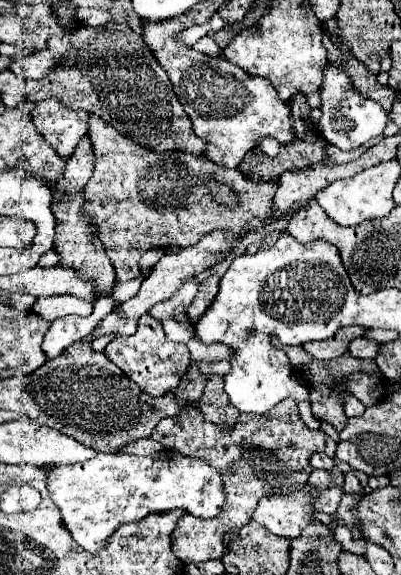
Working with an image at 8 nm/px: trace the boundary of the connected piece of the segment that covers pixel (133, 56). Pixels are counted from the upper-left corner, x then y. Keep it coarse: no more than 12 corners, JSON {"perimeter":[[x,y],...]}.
{"perimeter":[[126,23],[76,25],[28,101],[94,111],[144,149],[208,143]]}

